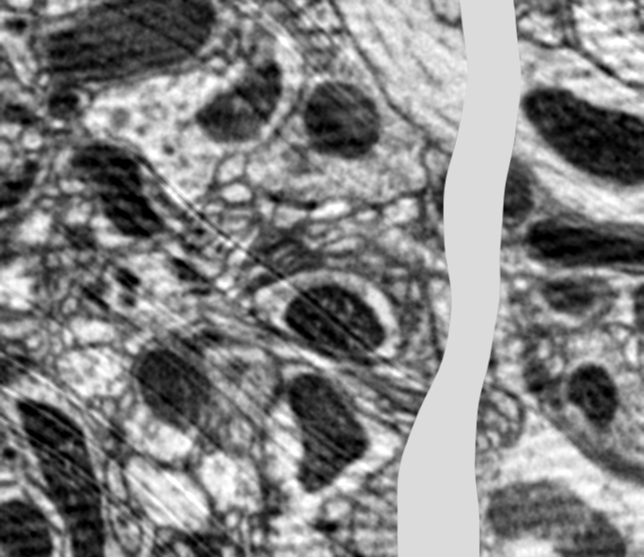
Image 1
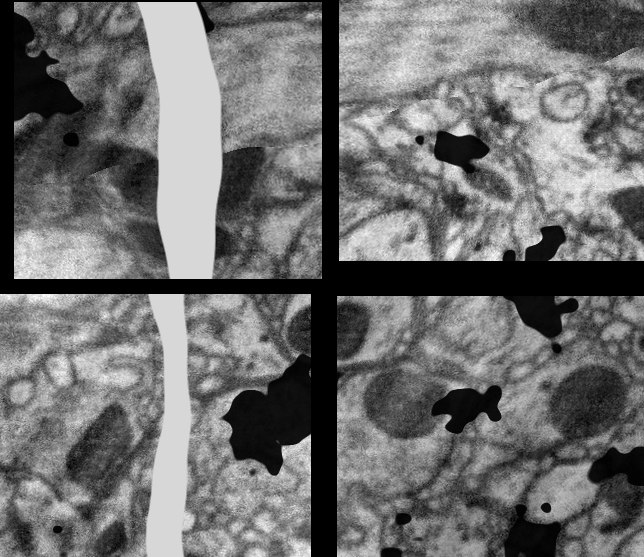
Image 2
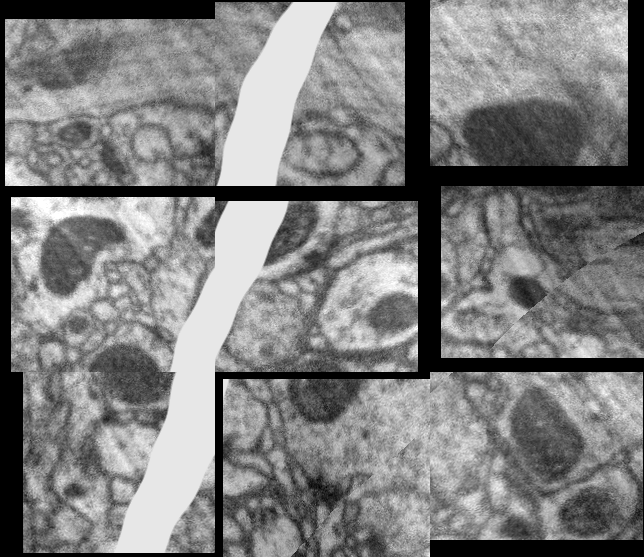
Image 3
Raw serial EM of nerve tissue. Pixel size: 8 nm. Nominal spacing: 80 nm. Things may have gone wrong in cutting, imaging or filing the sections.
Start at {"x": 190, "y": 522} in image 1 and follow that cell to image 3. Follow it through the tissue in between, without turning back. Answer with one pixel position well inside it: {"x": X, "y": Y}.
{"x": 135, "y": 451}

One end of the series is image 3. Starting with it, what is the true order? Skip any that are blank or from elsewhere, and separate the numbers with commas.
3, 2, 1

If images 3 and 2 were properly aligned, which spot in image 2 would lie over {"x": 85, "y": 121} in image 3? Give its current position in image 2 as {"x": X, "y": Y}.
{"x": 634, "y": 80}

